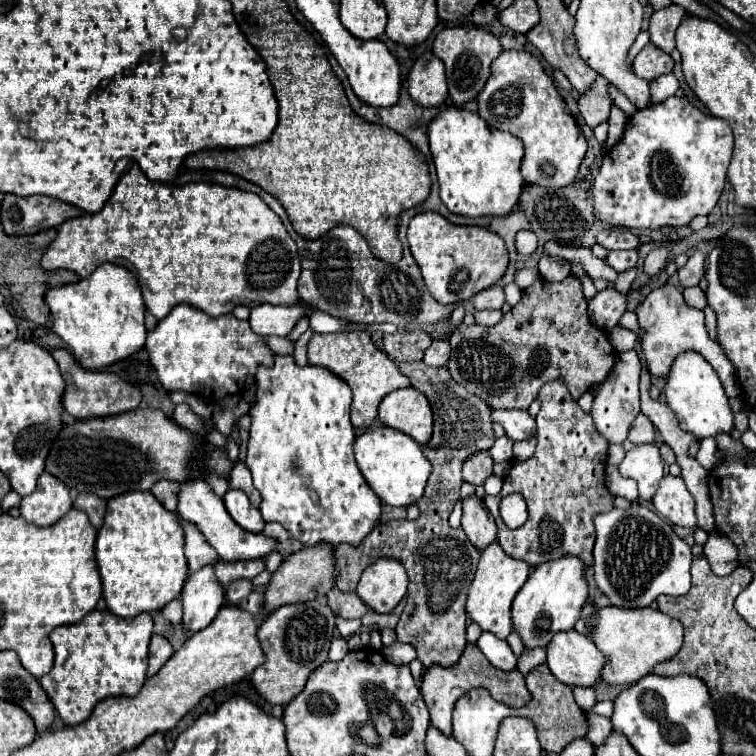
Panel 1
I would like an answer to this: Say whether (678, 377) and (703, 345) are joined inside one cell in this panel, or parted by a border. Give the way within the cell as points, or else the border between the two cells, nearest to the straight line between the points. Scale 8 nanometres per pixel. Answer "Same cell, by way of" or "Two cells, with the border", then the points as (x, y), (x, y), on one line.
Two cells, with the border (666, 380), (669, 377), (673, 362), (681, 354), (693, 351), (703, 356), (713, 367), (723, 385), (725, 394), (730, 399)

